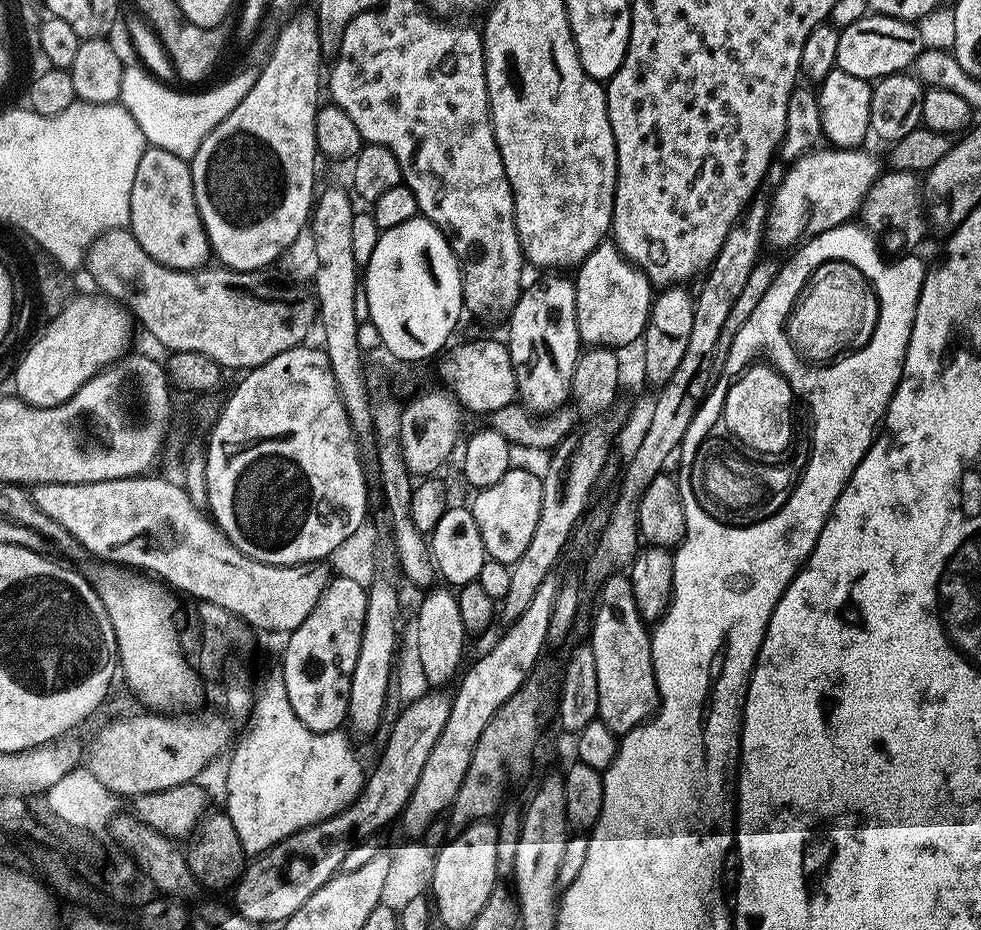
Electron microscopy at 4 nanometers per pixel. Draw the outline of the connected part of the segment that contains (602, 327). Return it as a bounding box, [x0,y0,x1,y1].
[574,242,654,350]

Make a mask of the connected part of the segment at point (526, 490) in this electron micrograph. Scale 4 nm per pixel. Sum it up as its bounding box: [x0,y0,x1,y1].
[470,467,543,565]

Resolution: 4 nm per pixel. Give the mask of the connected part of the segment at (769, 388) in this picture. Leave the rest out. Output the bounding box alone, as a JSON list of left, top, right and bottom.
[722,363,792,458]

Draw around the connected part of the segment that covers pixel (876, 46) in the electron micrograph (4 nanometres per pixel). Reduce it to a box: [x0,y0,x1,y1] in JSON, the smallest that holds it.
[836,14,925,82]

